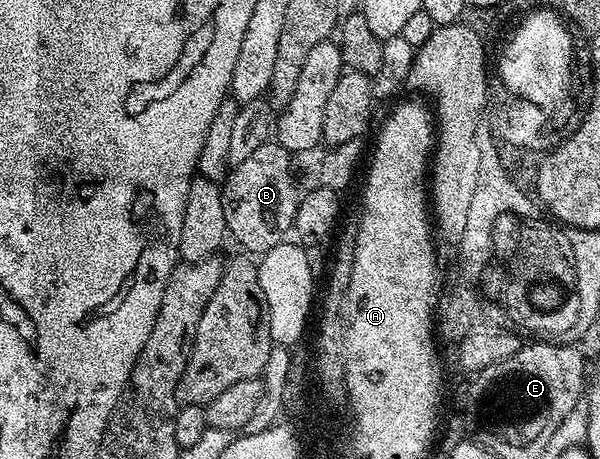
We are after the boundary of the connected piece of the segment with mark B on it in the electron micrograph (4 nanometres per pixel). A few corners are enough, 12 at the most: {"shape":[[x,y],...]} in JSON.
{"shape":[[263,143],[221,186],[227,231],[262,256],[293,230],[290,152]]}

